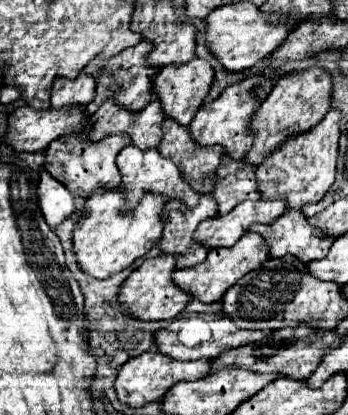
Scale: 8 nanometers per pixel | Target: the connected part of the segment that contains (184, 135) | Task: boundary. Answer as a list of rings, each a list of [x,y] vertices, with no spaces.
[[[165,119],[161,127],[163,139],[157,145],[159,153],[181,169],[183,179],[187,179],[191,189],[197,189],[197,193],[207,193],[207,189],[215,183],[215,171],[221,163],[223,147],[199,147],[191,139],[189,129],[173,119]]]

